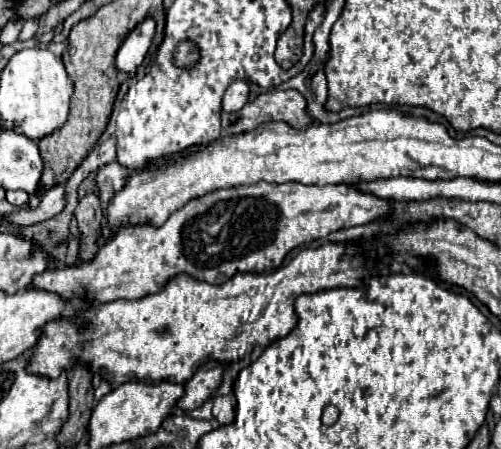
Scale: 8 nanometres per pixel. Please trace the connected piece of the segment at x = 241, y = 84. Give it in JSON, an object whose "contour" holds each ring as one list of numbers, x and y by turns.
{"contour":[[235,80,229,84,223,96,223,110,237,112,249,100,249,84,245,80]]}

